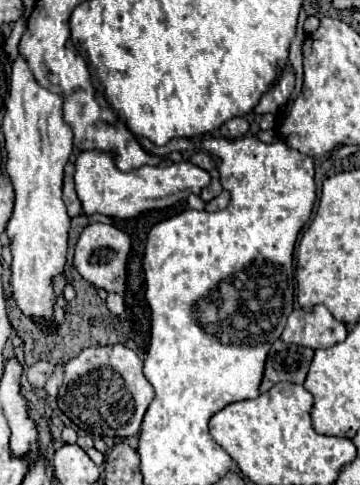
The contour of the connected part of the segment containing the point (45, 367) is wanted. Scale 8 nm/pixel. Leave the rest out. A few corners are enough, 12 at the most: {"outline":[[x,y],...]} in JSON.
{"outline":[[37,362],[25,370],[29,384],[39,390],[53,374],[49,362]]}

